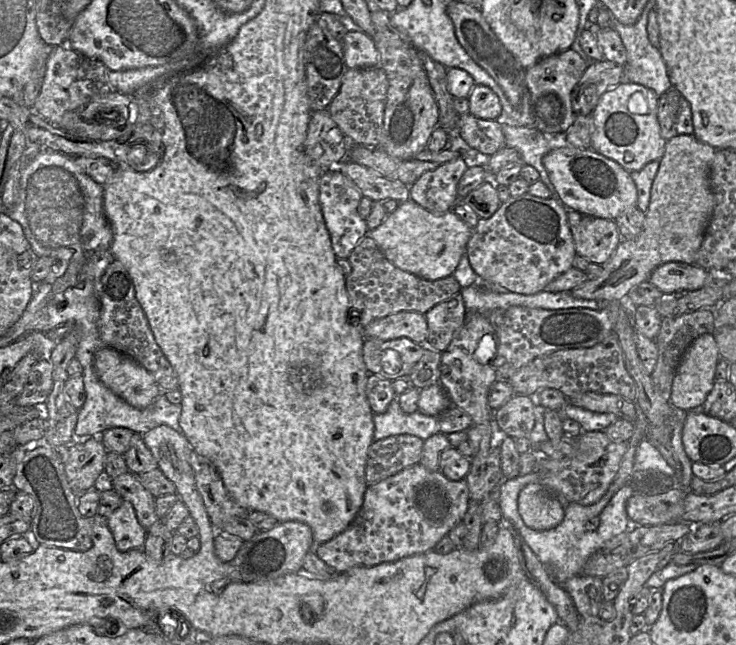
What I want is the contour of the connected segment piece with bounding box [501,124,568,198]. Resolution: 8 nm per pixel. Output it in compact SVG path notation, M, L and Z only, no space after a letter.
M501 124L507 147L516 149L523 164L532 166L539 173L542 181L557 198L555 188L542 163L543 157L553 149L568 145L564 135L543 134L535 127L518 127Z

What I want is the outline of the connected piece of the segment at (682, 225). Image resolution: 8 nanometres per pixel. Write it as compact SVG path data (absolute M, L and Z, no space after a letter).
M674 135L667 141L652 184L642 231L633 239L622 239L610 259L602 264L601 275L572 289L573 297L619 301L633 287L649 281L653 270L662 264L694 264L714 211L709 175L715 151L694 135Z

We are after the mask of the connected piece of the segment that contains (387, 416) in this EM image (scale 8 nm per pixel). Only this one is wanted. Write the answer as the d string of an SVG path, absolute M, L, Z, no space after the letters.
M394 399L382 414L373 415L374 441L390 436L408 434L422 440L440 432L437 417L427 416L418 410L411 414L402 411Z

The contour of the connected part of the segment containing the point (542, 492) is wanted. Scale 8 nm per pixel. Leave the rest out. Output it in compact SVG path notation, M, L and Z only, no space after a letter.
M539 482L524 487L518 496L518 511L526 526L544 531L558 526L565 517L565 504Z

